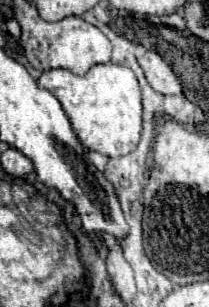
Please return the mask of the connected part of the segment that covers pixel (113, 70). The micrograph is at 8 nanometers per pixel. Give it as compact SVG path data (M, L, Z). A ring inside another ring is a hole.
M110 53L110 61L108 63L98 63L94 65L86 75L74 75L70 73L68 69L50 69L50 71L44 71L38 79L38 87L42 89L48 89L58 101L60 105L64 107L64 113L68 115L70 123L72 123L72 129L76 131L76 137L80 139L80 143L84 143L84 150L86 151L88 159L88 151L96 151L100 155L106 155L108 161L106 161L106 167L104 171L101 171L106 179L116 183L132 183L132 187L138 187L142 189L142 215L144 210L143 205L143 193L146 185L145 168L147 168L147 159L151 157L153 144L155 141L156 133L154 129L154 137L142 137L142 101L140 101L140 81L138 77L134 75L132 69L124 67L124 65L118 65L118 63L112 63L112 53ZM138 147L146 147L148 153L146 153L146 159L122 159L126 157L128 153L132 153L134 149Z

